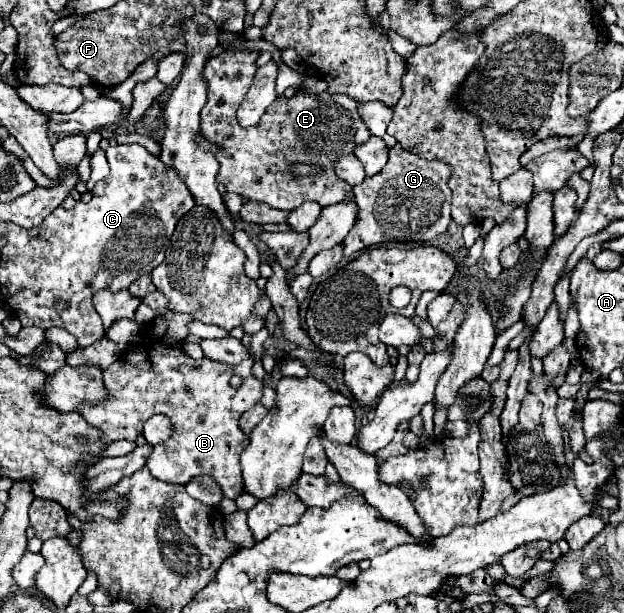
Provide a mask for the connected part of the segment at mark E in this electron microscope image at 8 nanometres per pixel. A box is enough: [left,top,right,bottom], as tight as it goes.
[200,51,370,211]

